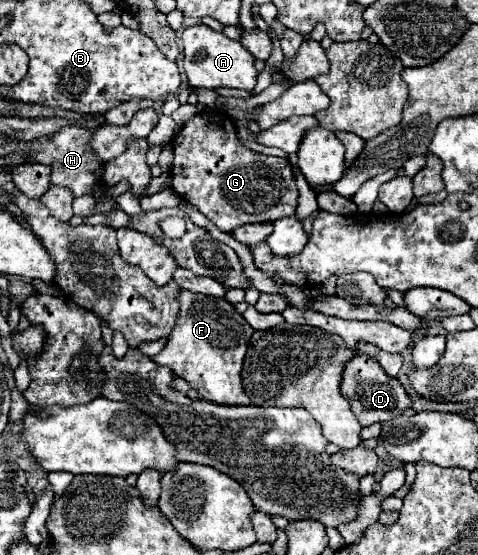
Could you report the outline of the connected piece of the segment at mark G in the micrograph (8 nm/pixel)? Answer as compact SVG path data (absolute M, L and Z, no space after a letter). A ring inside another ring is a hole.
M202 110L176 132L172 148L172 188L186 202L196 206L222 232L232 232L234 228L244 224L266 224L294 216L298 206L298 188L290 162L286 158L274 158L246 148L236 136L236 126L228 114L222 114L220 110Z

